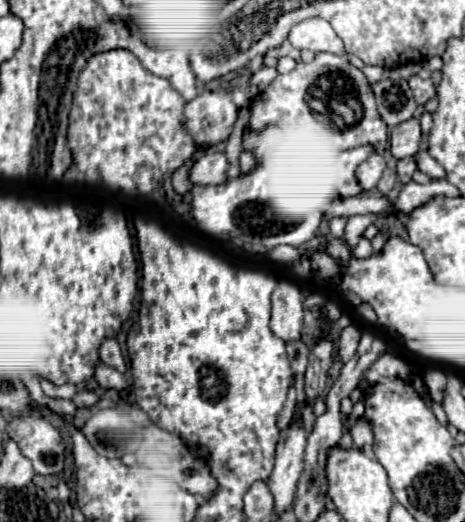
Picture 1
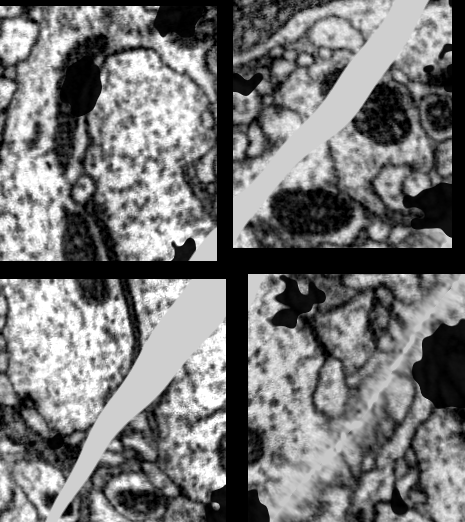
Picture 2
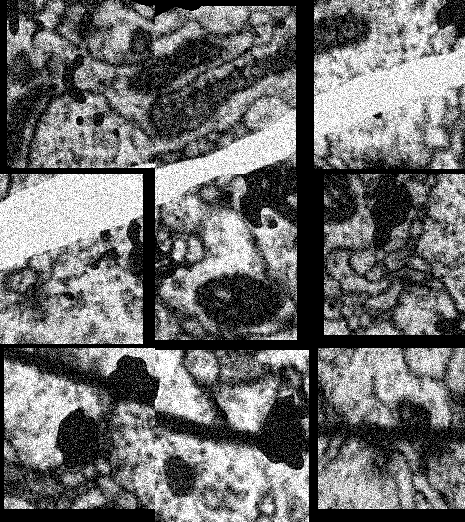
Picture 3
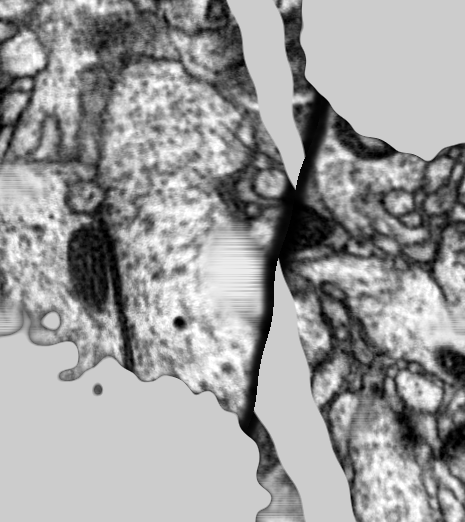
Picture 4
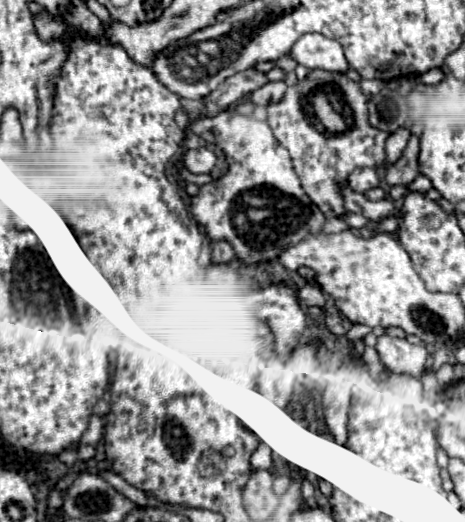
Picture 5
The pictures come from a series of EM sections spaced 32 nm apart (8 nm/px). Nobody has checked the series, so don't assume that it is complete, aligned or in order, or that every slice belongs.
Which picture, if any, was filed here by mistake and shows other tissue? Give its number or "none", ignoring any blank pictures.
none

